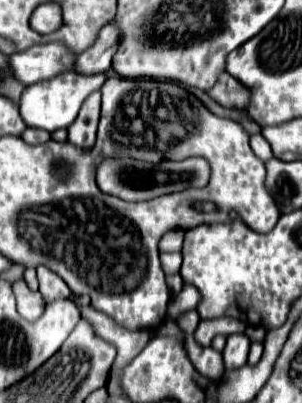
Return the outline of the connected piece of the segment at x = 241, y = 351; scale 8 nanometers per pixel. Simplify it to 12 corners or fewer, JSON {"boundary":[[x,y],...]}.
{"boundary":[[243,333],[227,337],[223,359],[227,369],[247,363],[249,337]]}

